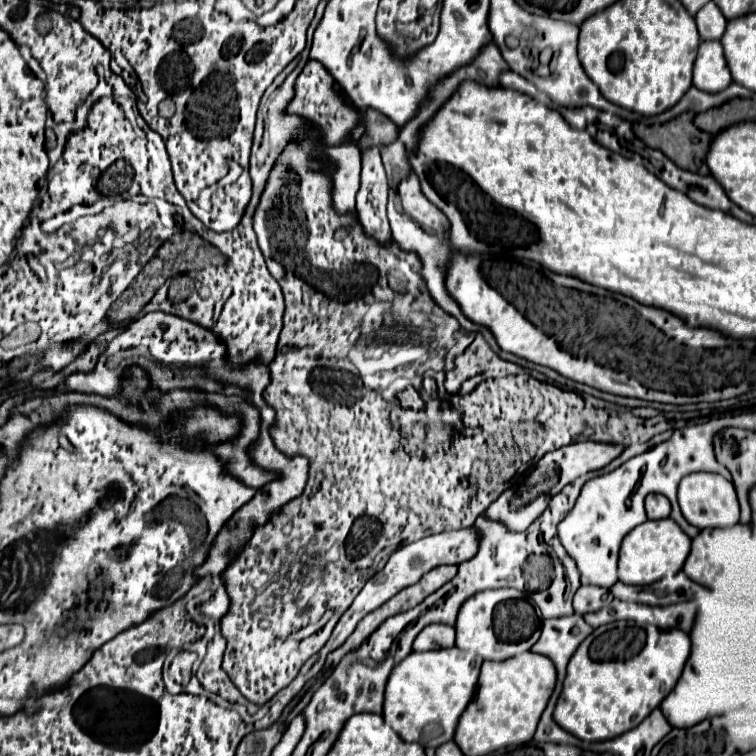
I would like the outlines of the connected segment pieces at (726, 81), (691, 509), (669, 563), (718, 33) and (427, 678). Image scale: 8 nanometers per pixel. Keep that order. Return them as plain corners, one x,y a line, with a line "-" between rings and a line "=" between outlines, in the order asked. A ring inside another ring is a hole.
702,42
698,50
698,58
694,64
694,80
692,84
704,92
722,92
732,84
732,76
728,72
722,44
=
696,472
688,474
678,488
678,502
682,508
684,518
692,526
704,526
704,528
726,528
740,520
740,506
736,498
736,488
732,482
728,482
720,474
708,474
708,472
=
664,518
658,522
648,520
624,538
620,548
618,578
624,584
638,584
638,586
652,584
668,574
680,572
688,554
690,554
690,538
684,536
682,528
672,518
=
708,2
704,8
700,8
694,18
702,40
720,40
724,36
728,20
724,20
724,14
720,12
720,8
716,8
714,2
=
460,648
412,652
390,674
384,696
384,720
404,742
418,742
424,748
438,748
454,738
458,720
472,702
482,658

